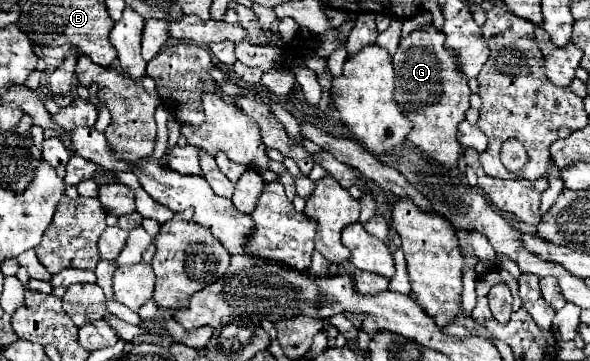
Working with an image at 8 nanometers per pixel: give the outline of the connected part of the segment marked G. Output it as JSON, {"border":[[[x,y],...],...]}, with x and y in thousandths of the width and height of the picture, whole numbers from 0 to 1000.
{"border":[[[732,72],[705,83],[678,111],[664,161],[671,194],[668,271],[678,288],[685,321],[698,338],[692,388],[719,416],[729,438],[742,443],[753,465],[773,465],[783,427],[783,399],[773,382],[776,343],[786,332],[786,316],[797,299],[800,255],[793,244],[793,222],[773,194],[753,111],[756,100]]]}

